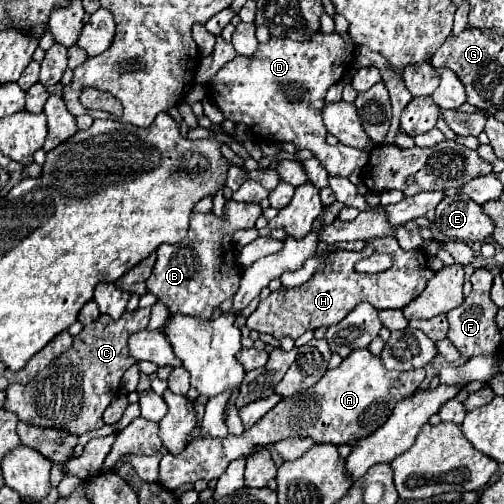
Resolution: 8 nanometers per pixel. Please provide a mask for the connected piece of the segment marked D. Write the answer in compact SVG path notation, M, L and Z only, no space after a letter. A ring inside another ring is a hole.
M318 30L310 40L302 42L270 36L266 44L258 44L254 56L236 56L230 60L230 64L226 64L214 80L206 84L206 88L228 120L246 124L260 140L292 142L300 148L308 148L322 162L328 174L348 178L364 168L368 154L344 144L326 144L322 108L326 90L342 80L354 54L356 44L352 38L344 40L338 32L324 34Z

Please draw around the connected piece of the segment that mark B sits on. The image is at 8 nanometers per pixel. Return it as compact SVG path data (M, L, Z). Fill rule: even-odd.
M232 200L226 202L226 220L214 214L192 212L186 240L158 248L158 258L148 278L148 292L156 294L158 300L170 308L170 314L186 314L200 320L210 318L214 308L226 298L232 298L240 284L242 266L236 264L232 234L240 228L254 228L258 216L260 204Z

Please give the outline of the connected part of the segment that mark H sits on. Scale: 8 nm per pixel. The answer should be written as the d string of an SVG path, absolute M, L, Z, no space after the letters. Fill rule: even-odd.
M380 236L374 240L368 240L368 248L360 252L336 252L326 268L318 270L308 282L296 288L280 288L272 292L266 300L260 302L254 314L248 316L246 326L250 330L258 330L260 334L270 334L276 340L282 340L284 336L290 336L296 340L306 330L316 330L320 326L332 326L338 324L342 318L348 316L348 312L360 304L370 302L376 310L386 308L404 308L410 304L422 290L426 288L428 278L432 278L434 272L426 266L426 256L422 250L402 250L398 240L394 236ZM388 242L394 242L394 248L390 248ZM374 252L384 252L394 256L394 266L380 274L358 274L354 270L354 264L366 256L372 256Z

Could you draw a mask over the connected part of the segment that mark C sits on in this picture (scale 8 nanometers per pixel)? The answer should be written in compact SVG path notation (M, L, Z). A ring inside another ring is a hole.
M138 308L134 312L124 312L120 320L102 314L98 320L84 326L84 330L74 336L72 348L38 372L34 380L28 384L10 384L10 388L6 388L4 410L14 412L18 420L26 424L62 428L76 436L102 428L102 412L116 398L122 374L136 362L128 352L128 338L148 326L150 310L152 308Z

